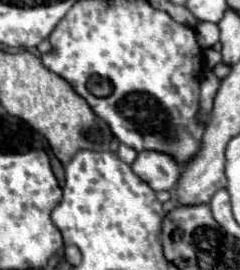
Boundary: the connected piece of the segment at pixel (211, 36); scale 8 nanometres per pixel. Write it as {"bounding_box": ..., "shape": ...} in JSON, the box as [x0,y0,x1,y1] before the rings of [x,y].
{"bounding_box":[195,23,219,49],"shape":[[[197,23],[195,31],[197,31],[197,41],[203,49],[209,49],[213,47],[213,43],[219,41],[219,29],[215,23]]]}

